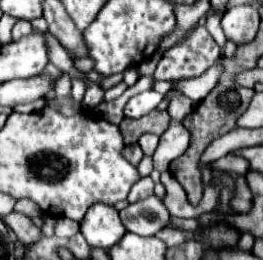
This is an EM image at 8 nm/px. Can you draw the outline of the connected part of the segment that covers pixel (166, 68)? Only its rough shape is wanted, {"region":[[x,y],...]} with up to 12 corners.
{"region":[[201,22],[165,52],[155,80],[197,78],[219,58]]}

